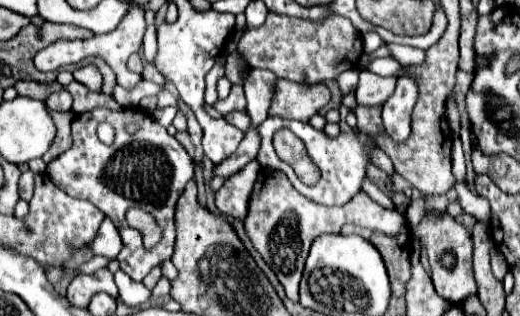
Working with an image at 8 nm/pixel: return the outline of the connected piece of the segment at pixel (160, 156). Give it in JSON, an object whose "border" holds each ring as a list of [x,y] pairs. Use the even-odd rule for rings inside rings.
{"border":[[[93,109],[89,113],[79,115],[73,121],[73,145],[63,155],[47,165],[49,177],[57,187],[67,191],[67,195],[91,201],[99,211],[109,217],[121,233],[123,249],[117,257],[121,263],[121,271],[125,271],[133,281],[141,281],[155,265],[171,259],[173,255],[173,233],[175,233],[175,203],[183,193],[187,181],[193,179],[195,163],[185,151],[185,147],[167,133],[163,125],[159,125],[151,115],[143,115],[133,109]],[[99,123],[111,123],[115,127],[115,143],[103,145],[97,137]],[[129,123],[139,123],[141,129],[137,133],[127,133]],[[129,207],[143,209],[151,213],[159,225],[163,227],[163,239],[157,247],[147,251],[143,247],[141,235],[125,223],[125,213]]]}

